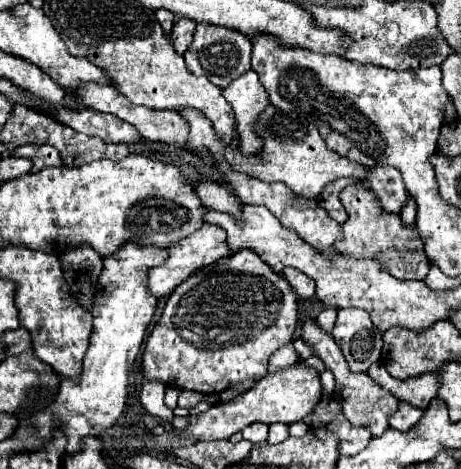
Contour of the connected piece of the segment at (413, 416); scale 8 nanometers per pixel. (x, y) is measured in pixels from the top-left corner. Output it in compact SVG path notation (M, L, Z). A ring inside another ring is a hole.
M401 403L399 405L399 411L395 415L391 415L391 427L397 429L397 431L411 431L419 419L423 417L423 409L417 409L417 407L411 407L407 403Z

